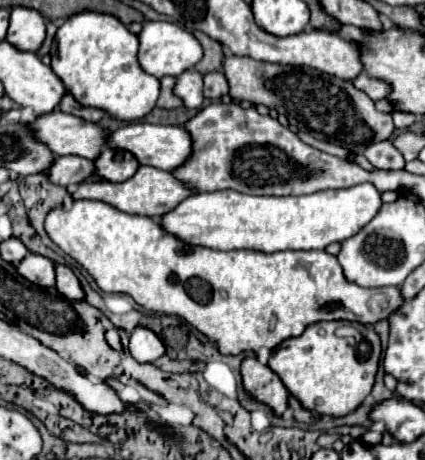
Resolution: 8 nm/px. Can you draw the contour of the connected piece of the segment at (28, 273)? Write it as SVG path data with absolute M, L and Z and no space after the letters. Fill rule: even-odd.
M28 253L20 265L16 265L16 269L22 277L38 287L54 287L54 263L48 257Z

